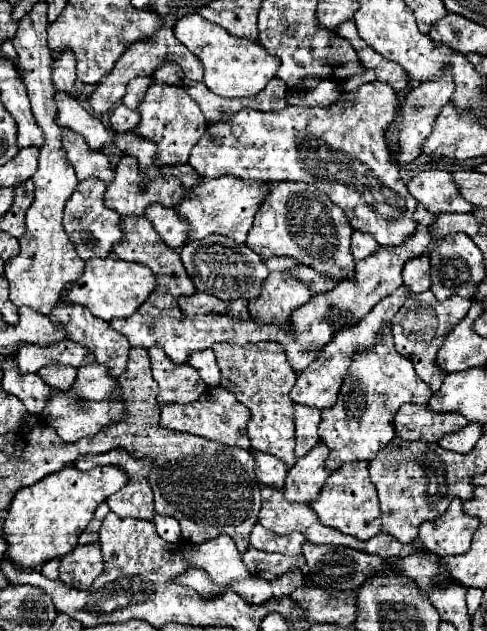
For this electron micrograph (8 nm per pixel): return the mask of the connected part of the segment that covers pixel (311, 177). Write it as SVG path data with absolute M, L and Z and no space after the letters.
M380 81L366 83L356 91L342 91L340 99L330 107L294 107L286 105L280 111L250 111L240 109L238 115L222 123L212 123L190 153L190 167L202 177L236 175L244 181L304 181L324 191L348 217L352 229L372 235L382 247L402 245L414 233L414 209L418 201L408 193L400 179L398 167L390 163L384 131L394 119L398 105L396 91Z

